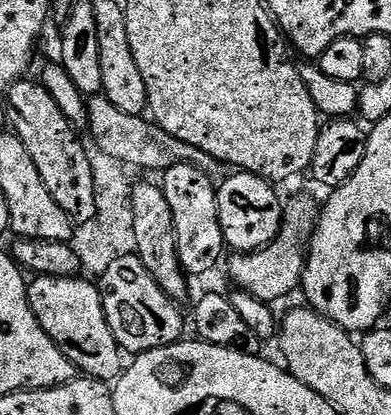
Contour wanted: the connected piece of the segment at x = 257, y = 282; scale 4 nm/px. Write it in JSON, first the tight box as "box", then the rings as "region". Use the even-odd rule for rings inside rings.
{"box":[230,193,320,303],"region":[[[298,193],[291,201],[285,202],[282,211],[282,231],[270,245],[257,249],[255,253],[240,253],[231,256],[230,277],[237,288],[244,293],[250,293],[260,300],[271,303],[295,292],[302,283],[304,268],[304,246],[318,228],[320,216],[320,201],[309,197],[306,193]]]}

